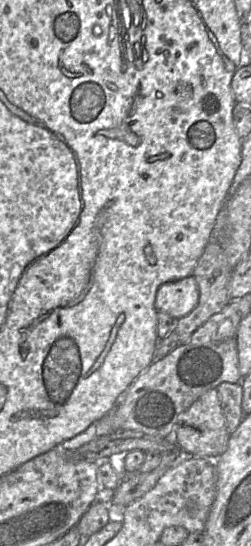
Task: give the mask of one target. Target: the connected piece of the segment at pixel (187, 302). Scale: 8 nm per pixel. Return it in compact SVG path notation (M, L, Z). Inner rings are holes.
M193 275L163 283L157 290L155 307L175 319L190 313L198 304L199 288Z

